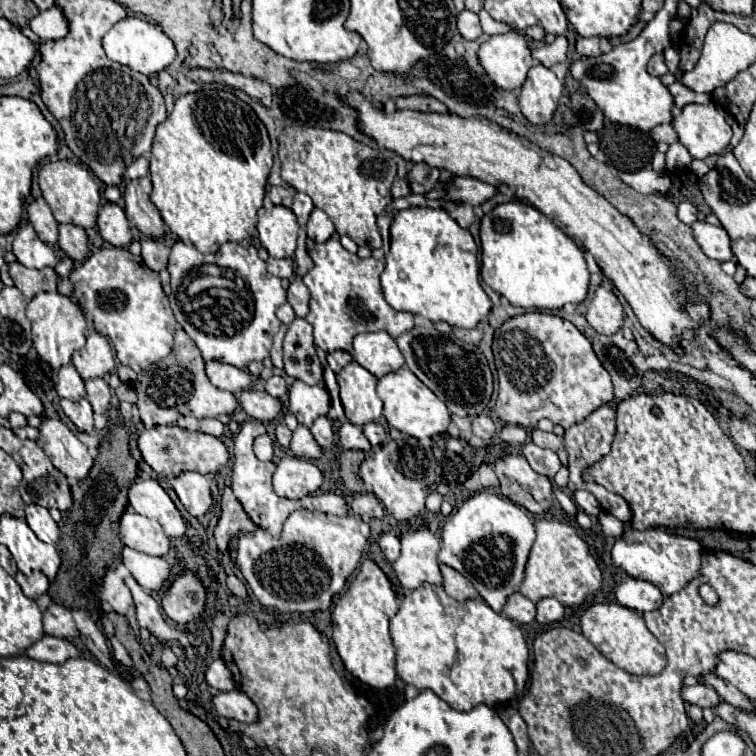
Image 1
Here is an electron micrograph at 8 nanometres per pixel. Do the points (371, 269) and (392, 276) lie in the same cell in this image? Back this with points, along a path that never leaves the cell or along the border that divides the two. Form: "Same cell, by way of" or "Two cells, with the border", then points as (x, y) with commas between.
Two cells, with the border (384, 261), (385, 269), (381, 274), (380, 283), (385, 300), (395, 310), (411, 312), (416, 317)

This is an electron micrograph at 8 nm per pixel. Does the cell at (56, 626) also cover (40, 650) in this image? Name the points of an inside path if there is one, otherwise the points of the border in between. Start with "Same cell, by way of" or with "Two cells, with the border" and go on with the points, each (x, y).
Two cells, with the border (45, 634), (48, 634), (49, 636), (56, 636), (57, 638), (66, 638), (67, 640), (71, 641)

